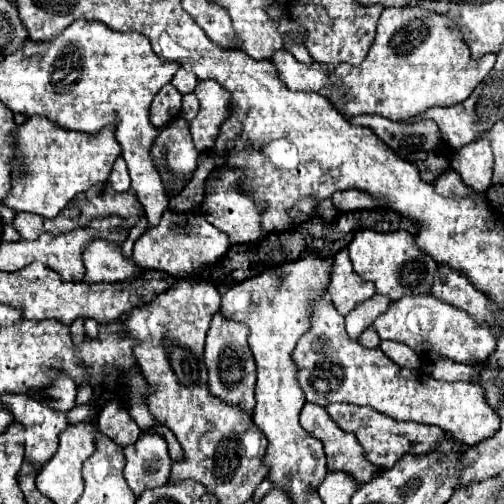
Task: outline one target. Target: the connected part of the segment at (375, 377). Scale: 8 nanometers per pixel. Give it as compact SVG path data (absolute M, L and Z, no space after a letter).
M319 292L311 302L311 328L297 342L293 354L297 364L299 386L307 402L329 406L331 402L347 402L371 406L377 412L421 424L435 424L463 444L479 444L499 430L499 416L489 408L483 388L471 382L441 382L421 370L399 368L381 350L369 350L359 342L347 340L345 318L329 302L327 292Z

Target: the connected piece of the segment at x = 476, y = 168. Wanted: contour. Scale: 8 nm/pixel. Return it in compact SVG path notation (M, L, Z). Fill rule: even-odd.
M487 138L461 148L461 152L445 150L445 154L451 160L451 168L461 174L463 182L469 188L483 192L491 186L493 154L491 154L491 146Z

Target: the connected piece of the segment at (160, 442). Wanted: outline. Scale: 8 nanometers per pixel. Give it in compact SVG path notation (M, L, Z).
M143 432L135 444L123 448L123 454L125 480L135 496L139 496L143 490L167 484L171 458L167 452L167 442L159 434Z

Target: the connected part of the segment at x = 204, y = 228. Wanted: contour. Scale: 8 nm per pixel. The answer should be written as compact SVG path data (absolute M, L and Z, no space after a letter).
M165 210L161 216L161 222L147 230L133 248L133 260L135 264L167 272L171 276L185 276L189 280L201 278L213 264L217 264L229 250L231 242L229 236L221 230L217 230L213 224L209 224L201 214L197 212L171 212Z

